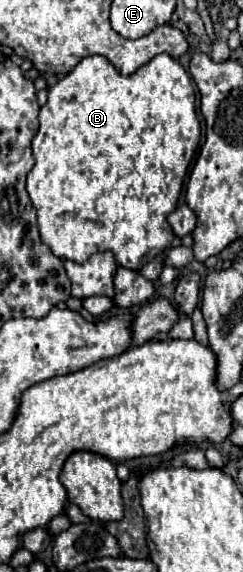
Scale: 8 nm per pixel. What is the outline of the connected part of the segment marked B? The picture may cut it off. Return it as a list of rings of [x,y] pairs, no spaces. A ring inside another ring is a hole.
[[[168,53],[156,55],[152,61],[148,61],[144,67],[140,67],[136,73],[124,77],[120,75],[112,63],[102,57],[102,55],[92,55],[92,57],[84,57],[62,81],[58,81],[50,91],[48,91],[48,101],[46,105],[40,109],[40,129],[32,139],[32,151],[34,151],[34,167],[28,173],[26,179],[26,189],[28,195],[32,199],[32,205],[38,211],[38,229],[40,229],[40,237],[42,241],[52,249],[52,253],[60,259],[70,259],[76,263],[84,263],[90,255],[98,253],[98,251],[114,251],[116,255],[116,263],[120,267],[126,269],[140,269],[142,265],[146,265],[148,261],[152,261],[158,253],[162,253],[170,241],[174,239],[174,233],[166,221],[168,213],[172,213],[178,205],[178,197],[184,185],[184,179],[190,172],[190,161],[195,158],[200,141],[200,123],[194,107],[196,101],[195,87],[191,77],[184,71],[184,67],[170,57]]]

